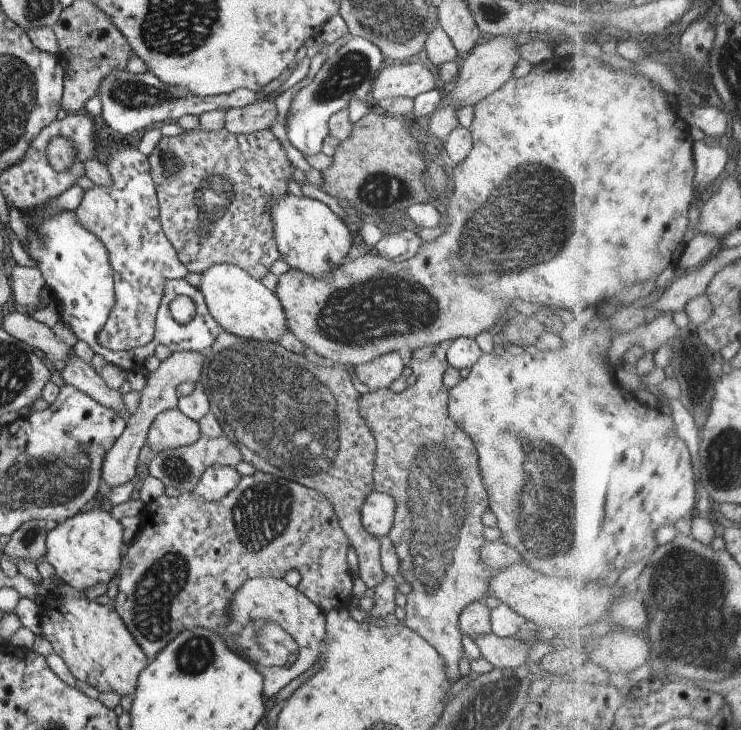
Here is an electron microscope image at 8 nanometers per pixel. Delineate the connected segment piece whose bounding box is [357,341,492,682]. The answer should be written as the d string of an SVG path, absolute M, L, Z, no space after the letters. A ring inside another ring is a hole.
M445 341L413 350L409 356L415 384L398 393L389 389L361 393L357 406L375 441L371 490L388 494L395 503L395 520L386 537L393 543L400 560L401 574L412 588L406 595L405 626L433 646L445 662L447 680L455 682L460 678L457 662L463 655L459 614L469 602L482 600L486 596L492 569L479 555L481 546L485 544L481 516L487 508L488 498L477 469L476 448L469 436L455 426L447 412L448 388L443 384L442 374L448 367L445 351L449 345L450 342Z

